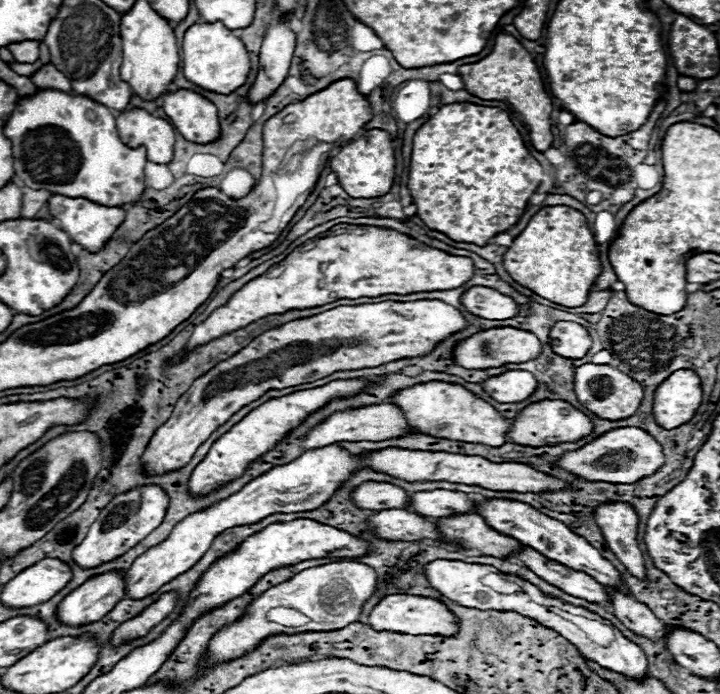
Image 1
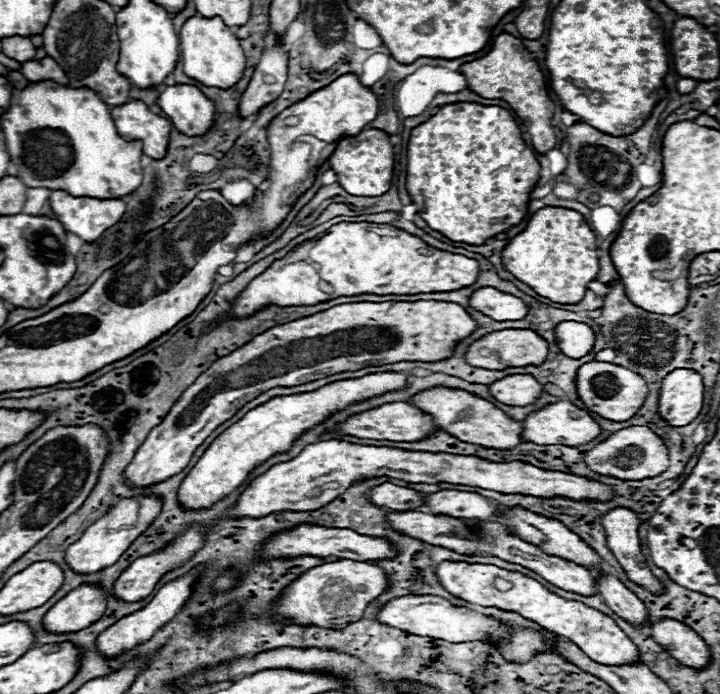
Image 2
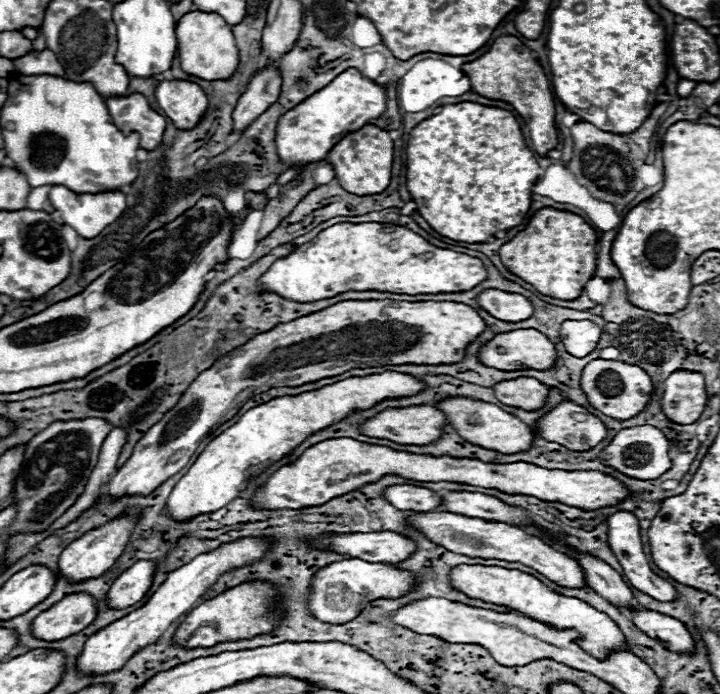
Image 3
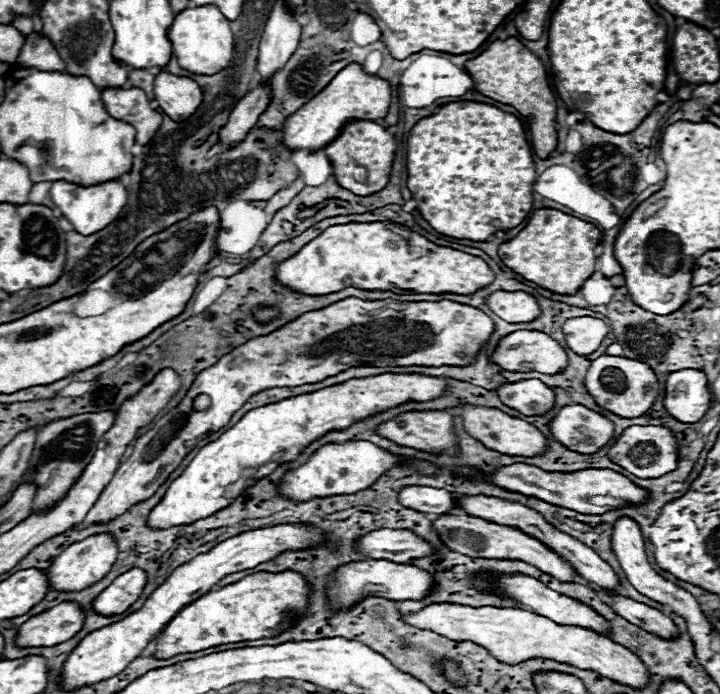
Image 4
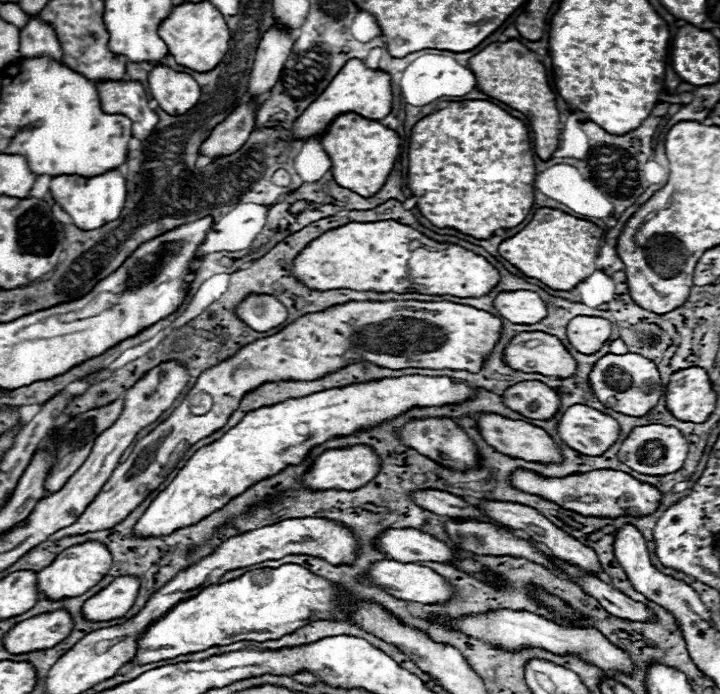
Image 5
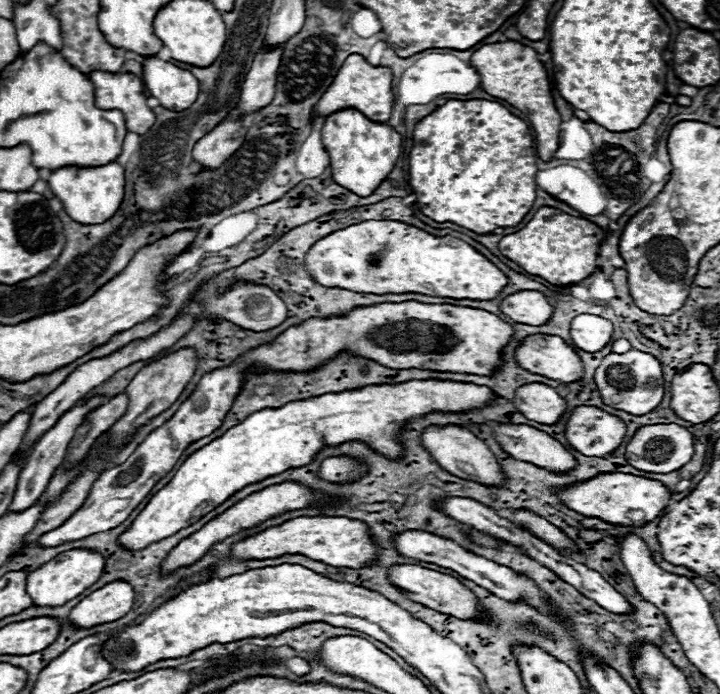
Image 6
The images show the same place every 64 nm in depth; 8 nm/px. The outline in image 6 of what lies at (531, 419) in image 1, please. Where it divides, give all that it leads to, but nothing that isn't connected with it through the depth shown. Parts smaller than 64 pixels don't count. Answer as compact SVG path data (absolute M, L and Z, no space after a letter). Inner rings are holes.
M578 406L566 420L564 436L572 448L584 456L608 456L614 452L626 434L626 426L620 418L596 408Z

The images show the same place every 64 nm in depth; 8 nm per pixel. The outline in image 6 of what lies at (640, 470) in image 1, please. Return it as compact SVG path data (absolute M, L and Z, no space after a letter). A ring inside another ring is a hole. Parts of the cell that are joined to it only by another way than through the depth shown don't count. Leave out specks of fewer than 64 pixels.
M650 424L636 430L636 434L626 444L626 462L634 466L636 470L644 472L656 472L656 474L668 474L674 470L680 470L684 464L690 462L694 454L692 434L678 426L678 424Z

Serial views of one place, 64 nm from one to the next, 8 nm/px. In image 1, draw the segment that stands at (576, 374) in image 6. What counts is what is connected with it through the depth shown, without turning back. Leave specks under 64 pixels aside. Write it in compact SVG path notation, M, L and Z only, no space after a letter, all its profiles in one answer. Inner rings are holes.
M500 326L500 328L480 330L480 332L464 338L462 342L458 342L452 348L452 360L462 368L482 370L482 368L494 368L494 366L504 366L504 364L520 364L520 362L534 360L540 354L540 350L542 350L542 346L532 332L518 330L512 326Z

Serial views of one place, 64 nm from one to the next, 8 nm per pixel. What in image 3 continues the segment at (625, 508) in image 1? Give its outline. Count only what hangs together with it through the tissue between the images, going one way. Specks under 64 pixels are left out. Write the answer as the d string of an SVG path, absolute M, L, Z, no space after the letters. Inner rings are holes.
M620 510L620 512L612 514L612 516L608 516L606 522L608 522L608 546L612 548L614 556L618 558L618 562L620 562L620 566L622 566L624 576L628 578L628 582L630 582L634 588L638 588L640 592L644 592L644 594L648 594L648 596L652 596L652 598L656 598L656 600L662 600L662 602L674 600L676 590L672 588L672 584L668 584L664 578L656 576L656 574L652 572L648 560L646 560L646 554L644 554L642 542L640 542L638 518L636 518L632 512Z

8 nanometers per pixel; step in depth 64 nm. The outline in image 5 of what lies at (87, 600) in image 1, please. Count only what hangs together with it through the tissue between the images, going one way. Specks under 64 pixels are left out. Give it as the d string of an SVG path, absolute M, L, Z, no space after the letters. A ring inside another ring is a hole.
M54 610L40 616L32 616L16 624L4 638L4 648L12 654L24 654L30 650L46 650L60 644L74 628L74 620L68 610Z

